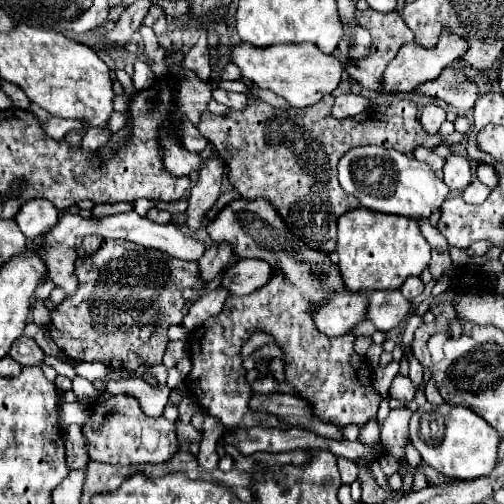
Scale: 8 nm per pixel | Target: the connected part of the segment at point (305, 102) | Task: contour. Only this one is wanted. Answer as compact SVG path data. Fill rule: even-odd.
M238 43L232 49L232 59L240 67L244 79L256 83L262 89L274 91L276 95L284 97L292 107L308 107L318 103L318 99L332 93L340 85L344 73L342 61L338 61L334 55L318 51L318 47L312 43L282 43L266 49Z

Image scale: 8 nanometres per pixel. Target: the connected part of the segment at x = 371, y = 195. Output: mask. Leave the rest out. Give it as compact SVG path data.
M376 145L350 149L338 163L338 181L342 189L354 195L366 209L406 215L422 221L440 209L450 193L444 181L438 179L426 163L400 151L388 151Z

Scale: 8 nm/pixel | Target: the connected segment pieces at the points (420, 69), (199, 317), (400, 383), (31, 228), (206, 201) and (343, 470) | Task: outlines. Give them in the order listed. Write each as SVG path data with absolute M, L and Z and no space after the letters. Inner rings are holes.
M448 29L442 31L438 45L432 47L432 49L426 49L426 47L416 45L416 43L402 45L398 55L396 55L396 59L390 63L390 67L386 67L386 75L384 75L386 87L384 87L384 93L410 93L420 83L426 83L426 81L434 79L444 67L448 67L456 59L462 59L462 55L468 51L466 45L468 43L462 37L450 33Z
M218 287L218 289L212 291L212 293L208 293L206 297L200 297L200 299L190 307L190 311L188 311L188 315L184 317L182 325L184 325L188 331L194 329L194 327L200 327L210 315L216 315L218 311L222 311L222 303L226 301L226 297L228 297L228 291L222 289L222 287Z
M396 375L394 381L392 381L392 387L390 387L392 399L402 401L402 405L408 405L414 399L416 391L418 391L418 387L404 375Z
M34 199L34 203L24 203L20 207L16 223L28 243L36 243L38 237L48 233L58 223L58 209L52 203L46 203L46 199Z
M212 157L204 163L198 183L192 187L188 197L186 225L190 231L196 233L202 227L208 209L216 203L222 185L222 173L224 173L224 159Z
M338 457L338 469L340 469L340 477L342 477L342 483L344 485L352 485L356 481L358 467L356 467L356 463L352 459Z

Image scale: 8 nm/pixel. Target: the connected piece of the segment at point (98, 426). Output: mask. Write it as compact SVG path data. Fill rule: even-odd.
M114 395L94 407L92 417L82 427L90 461L110 465L138 465L138 463L164 463L180 447L174 431L174 423L160 417L148 417L142 413L138 401L130 395Z

